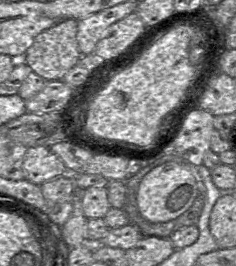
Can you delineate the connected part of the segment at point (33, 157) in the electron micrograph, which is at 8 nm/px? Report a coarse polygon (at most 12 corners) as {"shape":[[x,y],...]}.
{"shape":[[49,146],[28,148],[25,179],[37,185],[67,173]]}

